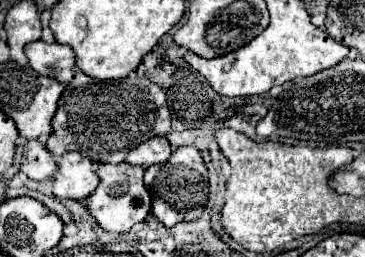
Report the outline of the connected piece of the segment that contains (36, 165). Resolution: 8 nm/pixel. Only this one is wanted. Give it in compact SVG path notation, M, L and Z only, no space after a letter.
M28 141L24 147L24 159L20 171L34 181L44 181L56 175L56 159L48 153L48 147L40 141Z

